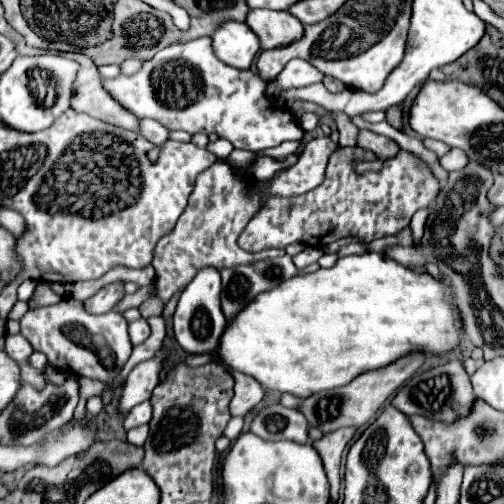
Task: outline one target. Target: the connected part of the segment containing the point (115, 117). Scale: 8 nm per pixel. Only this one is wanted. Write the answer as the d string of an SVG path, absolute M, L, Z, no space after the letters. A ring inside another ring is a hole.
M75 56L75 60L79 62L81 68L77 72L77 80L73 82L71 108L75 112L85 112L85 114L89 114L101 122L113 124L117 128L125 128L125 130L137 128L139 118L133 116L131 112L127 112L125 108L121 108L103 90L101 76L99 76L93 60L89 60L87 56Z

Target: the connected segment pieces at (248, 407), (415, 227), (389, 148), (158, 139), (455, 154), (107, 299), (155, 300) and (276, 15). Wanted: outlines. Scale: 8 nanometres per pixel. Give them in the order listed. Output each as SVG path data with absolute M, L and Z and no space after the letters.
M233 372L233 378L235 378L235 396L229 404L231 416L245 416L263 400L264 391L262 386L255 382L255 378L247 374Z
M419 210L419 212L411 218L409 228L411 228L411 236L413 236L413 248L417 248L421 236L423 236L423 226L425 226L427 216L429 216L429 210Z
M361 130L361 132L359 132L359 142L357 142L357 146L375 152L376 160L379 162L379 164L375 164L377 168L379 168L379 166L382 168L384 161L393 158L400 150L397 143L393 140L386 136L373 134L373 132L369 132L369 130Z
M141 118L141 126L139 126L137 134L139 134L139 136L143 136L145 140L153 142L155 146L159 146L159 144L163 144L163 142L167 140L167 134L169 134L169 130L167 130L167 128L163 128L161 124L157 124L155 120Z
M453 148L447 156L443 156L441 160L441 166L447 170L447 172L451 172L451 170L463 170L465 168L465 164L467 164L467 156L465 156L465 152L461 152L459 148Z
M111 282L103 286L95 296L85 300L85 310L91 314L103 314L115 308L115 304L123 298L125 284L123 282Z
M151 296L149 300L145 300L139 310L141 310L141 316L143 318L149 318L149 316L161 316L163 314L163 302L159 300L159 296Z
M251 10L245 24L257 34L261 50L281 48L303 36L303 24L289 12Z

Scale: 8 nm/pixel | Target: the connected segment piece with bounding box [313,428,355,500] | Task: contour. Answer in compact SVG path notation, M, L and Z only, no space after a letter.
M339 428L335 432L323 434L323 438L313 442L313 448L319 452L329 484L331 484L331 498L337 500L339 496L339 464L341 464L341 454L347 446L347 442L353 438L355 428Z

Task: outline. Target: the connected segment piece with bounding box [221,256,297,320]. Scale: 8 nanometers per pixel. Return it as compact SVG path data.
M289 256L257 260L253 264L245 264L237 268L223 268L221 270L221 280L223 280L221 308L225 318L231 320L259 292L271 290L295 274L297 274L297 268Z

